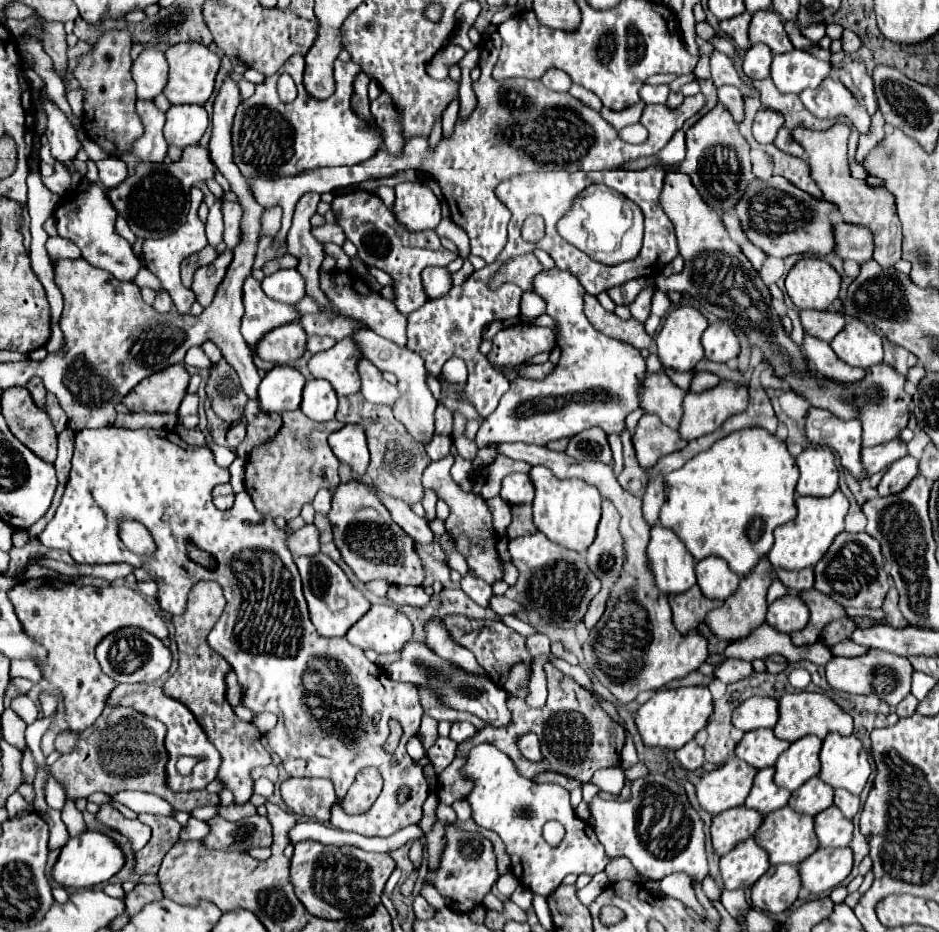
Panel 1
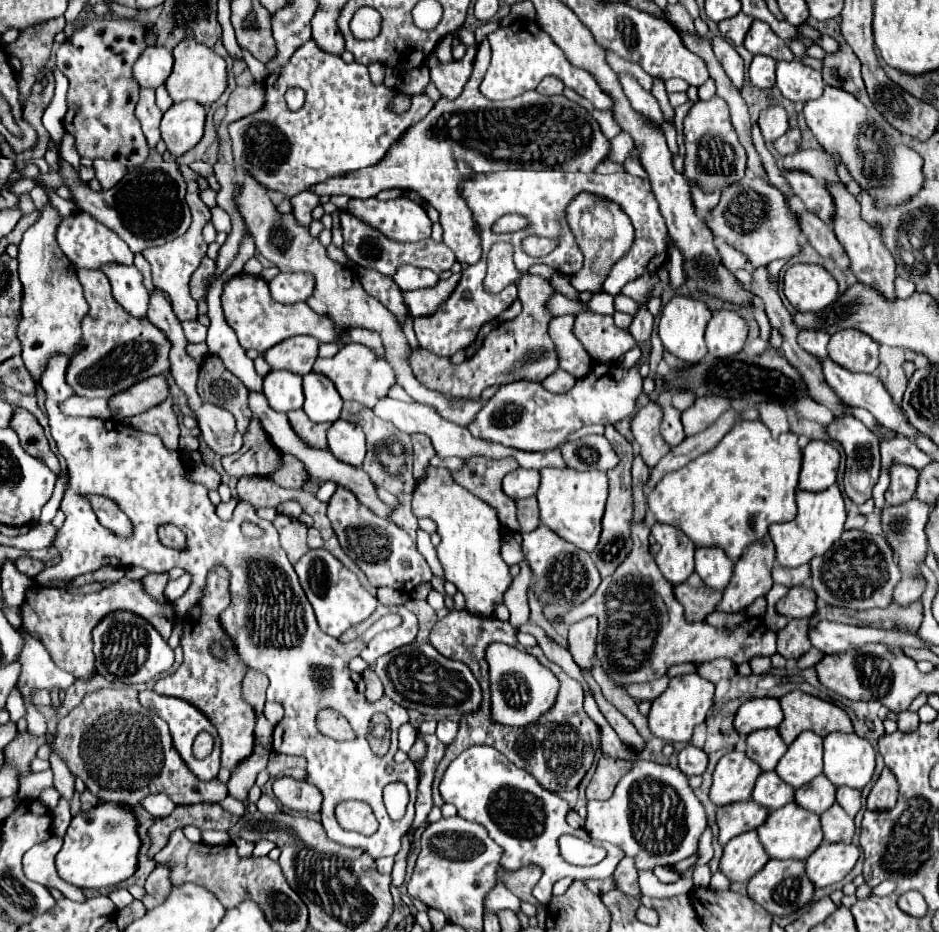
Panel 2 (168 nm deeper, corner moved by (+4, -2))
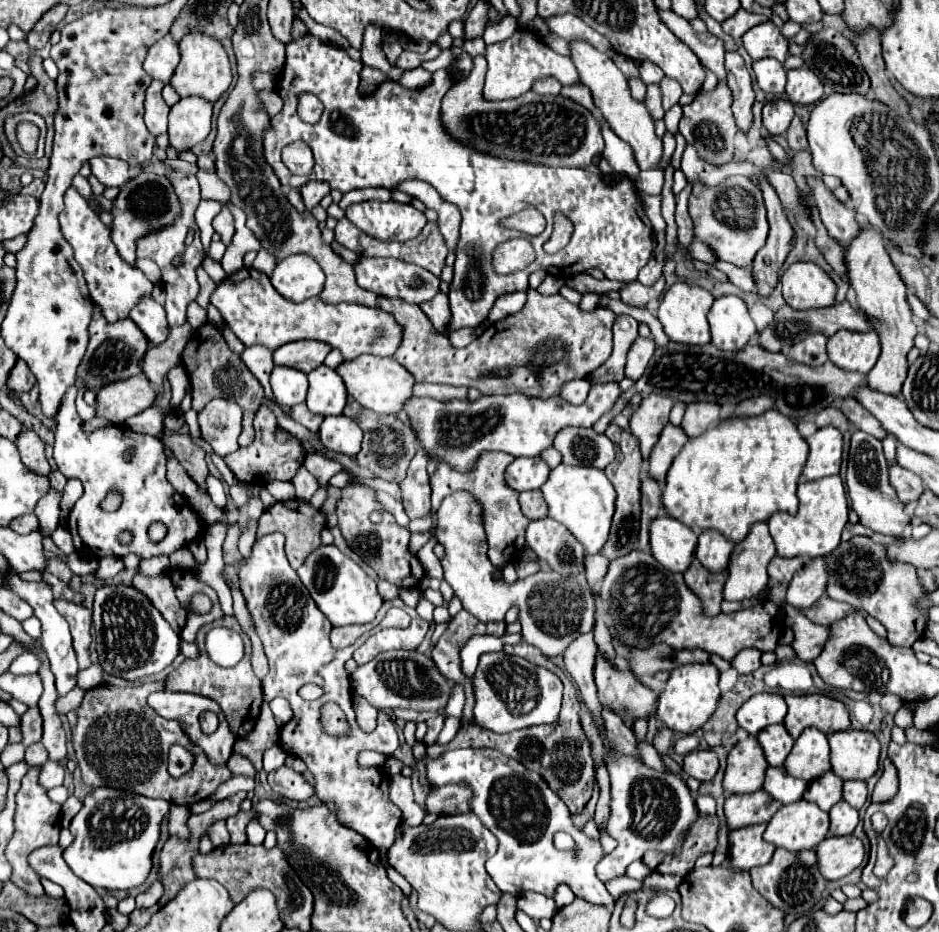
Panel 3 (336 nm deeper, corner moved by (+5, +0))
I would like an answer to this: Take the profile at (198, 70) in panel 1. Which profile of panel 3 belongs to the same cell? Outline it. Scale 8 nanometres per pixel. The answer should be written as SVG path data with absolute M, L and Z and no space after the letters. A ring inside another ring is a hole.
M189 33L179 41L179 51L181 51L181 63L177 65L169 85L181 95L181 97L203 97L207 101L217 101L231 85L231 67L225 49L221 43L209 35L203 33Z

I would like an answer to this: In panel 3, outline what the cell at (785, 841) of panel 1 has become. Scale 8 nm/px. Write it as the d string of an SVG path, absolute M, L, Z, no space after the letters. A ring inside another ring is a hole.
M795 801L783 805L767 823L763 839L775 847L783 847L793 853L815 849L829 831L829 815L815 803Z

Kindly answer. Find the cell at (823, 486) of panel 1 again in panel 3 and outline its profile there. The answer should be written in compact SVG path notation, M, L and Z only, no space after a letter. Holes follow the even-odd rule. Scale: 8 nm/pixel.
M835 427L817 429L807 437L809 459L803 467L803 477L807 481L837 475L841 469L843 455L843 435Z

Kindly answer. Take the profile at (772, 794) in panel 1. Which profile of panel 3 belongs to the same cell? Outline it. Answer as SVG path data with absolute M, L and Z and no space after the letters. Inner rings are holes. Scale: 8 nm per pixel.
M767 767L765 781L763 781L763 789L775 801L787 805L787 803L793 803L793 801L797 801L797 799L803 797L803 791L807 789L807 781L795 779L791 775L787 775L779 767Z

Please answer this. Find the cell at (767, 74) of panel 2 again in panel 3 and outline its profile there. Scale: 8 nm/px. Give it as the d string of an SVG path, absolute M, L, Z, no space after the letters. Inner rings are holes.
M759 59L753 63L753 71L757 77L759 87L765 93L779 95L785 89L785 69L779 61L773 59Z

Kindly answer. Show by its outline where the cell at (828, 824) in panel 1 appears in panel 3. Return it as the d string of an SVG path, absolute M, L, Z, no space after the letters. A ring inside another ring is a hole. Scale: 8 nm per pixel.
M839 801L829 811L829 817L831 817L829 835L851 835L855 825L859 823L859 813L847 801Z

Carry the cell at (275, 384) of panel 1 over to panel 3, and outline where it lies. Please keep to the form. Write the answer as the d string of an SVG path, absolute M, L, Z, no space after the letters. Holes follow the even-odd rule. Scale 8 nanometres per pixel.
M275 367L271 373L271 387L279 405L293 407L297 403L305 403L307 375L291 367Z

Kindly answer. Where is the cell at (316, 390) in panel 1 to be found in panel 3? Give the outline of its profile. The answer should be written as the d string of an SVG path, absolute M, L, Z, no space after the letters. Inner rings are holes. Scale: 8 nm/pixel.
M319 365L307 377L309 377L309 393L307 393L309 411L323 417L339 415L345 407L347 391L335 369Z

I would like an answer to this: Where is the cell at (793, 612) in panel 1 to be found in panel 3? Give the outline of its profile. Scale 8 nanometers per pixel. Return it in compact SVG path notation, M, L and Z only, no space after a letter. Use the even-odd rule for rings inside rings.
M819 557L795 573L787 587L785 601L795 609L809 609L809 605L815 605L815 601L825 593L825 585L827 569L825 561Z

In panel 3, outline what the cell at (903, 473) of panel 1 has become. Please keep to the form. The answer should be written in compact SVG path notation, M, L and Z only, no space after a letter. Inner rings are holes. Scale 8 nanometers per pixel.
M899 465L889 467L889 483L893 485L893 489L895 489L901 503L917 501L919 495L923 493L921 477L917 477L913 471L903 469Z

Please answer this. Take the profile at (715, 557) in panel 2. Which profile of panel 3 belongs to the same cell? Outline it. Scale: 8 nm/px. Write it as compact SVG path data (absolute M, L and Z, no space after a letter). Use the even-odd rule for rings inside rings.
M709 529L699 535L699 545L697 545L695 557L701 561L701 565L705 565L705 569L713 569L713 573L715 573L715 571L727 569L731 551L733 551L733 543L725 541L725 537L721 537L721 533Z

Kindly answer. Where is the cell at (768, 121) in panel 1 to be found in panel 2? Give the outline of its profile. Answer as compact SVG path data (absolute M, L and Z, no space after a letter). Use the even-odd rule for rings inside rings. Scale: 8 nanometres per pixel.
M770 105L768 109L762 109L758 127L762 131L764 141L776 141L778 137L782 137L788 131L788 115L784 107Z

